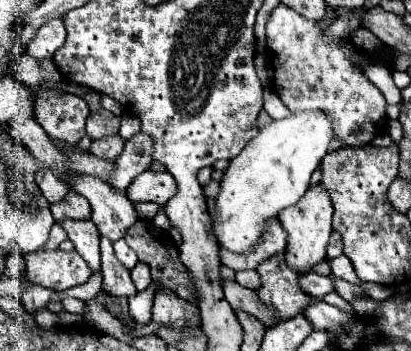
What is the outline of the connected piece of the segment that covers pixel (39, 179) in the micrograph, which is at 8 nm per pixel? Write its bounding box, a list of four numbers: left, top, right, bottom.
[36,170,68,204]

